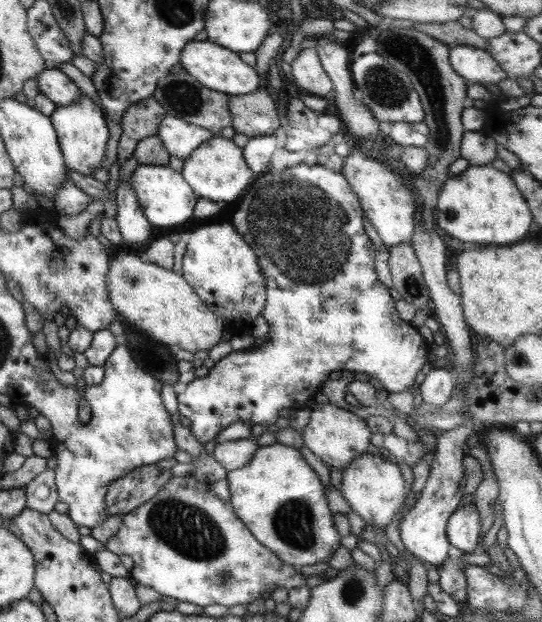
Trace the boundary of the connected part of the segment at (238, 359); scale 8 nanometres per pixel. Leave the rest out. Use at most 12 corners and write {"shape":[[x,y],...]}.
{"shape":[[343,174],[255,176],[233,215],[263,345],[178,393],[205,445],[334,371],[411,390],[430,345]]}

